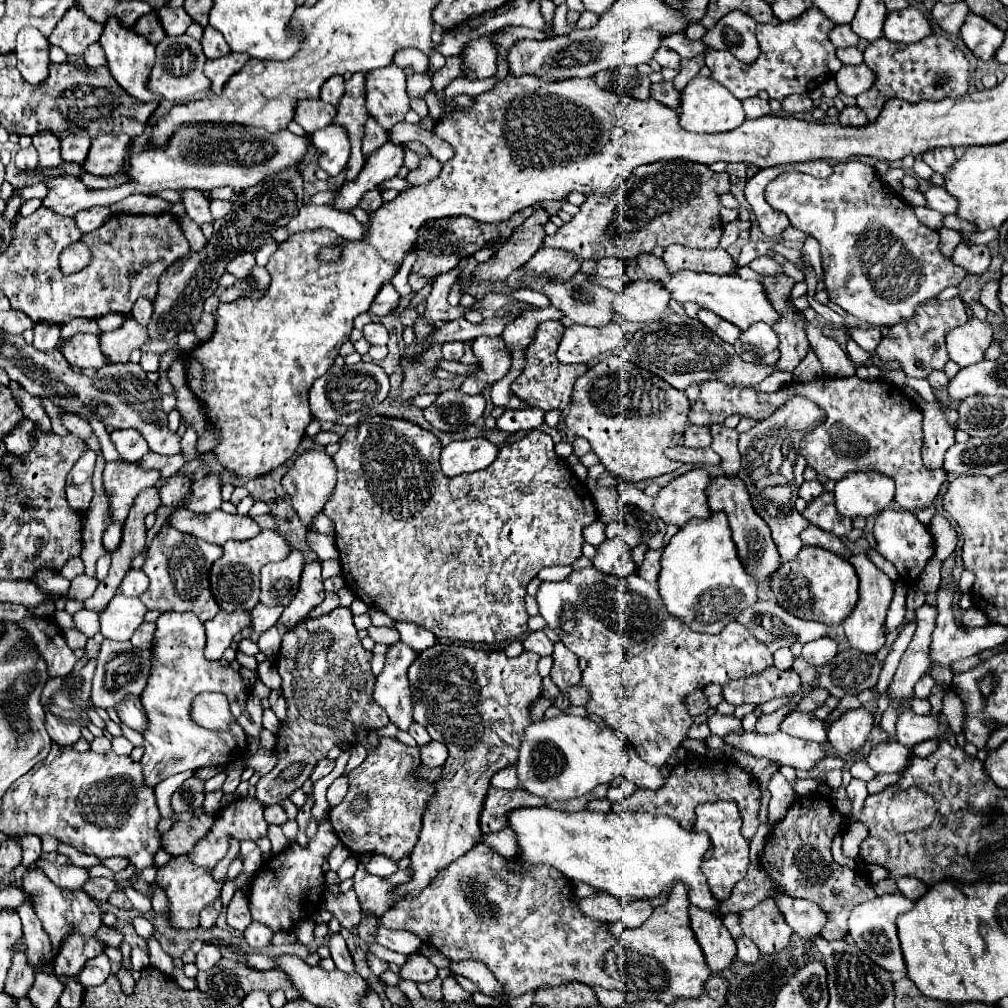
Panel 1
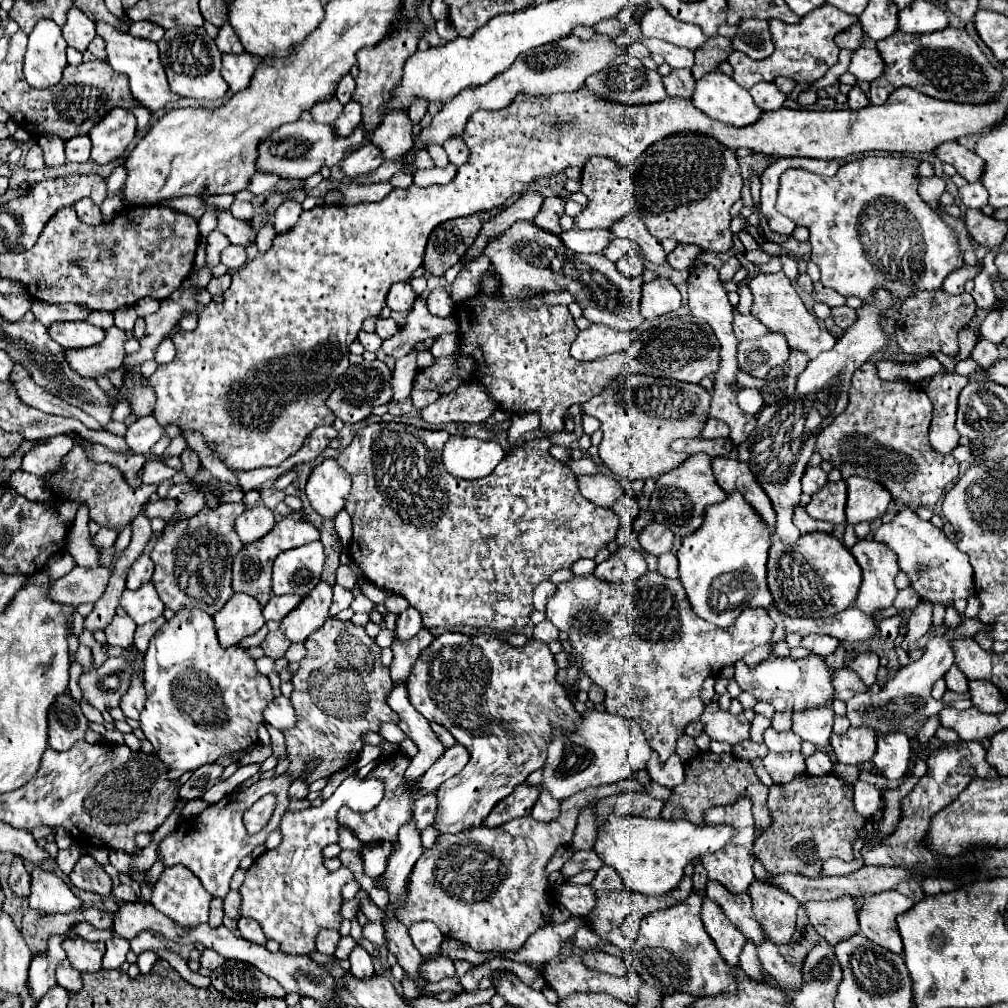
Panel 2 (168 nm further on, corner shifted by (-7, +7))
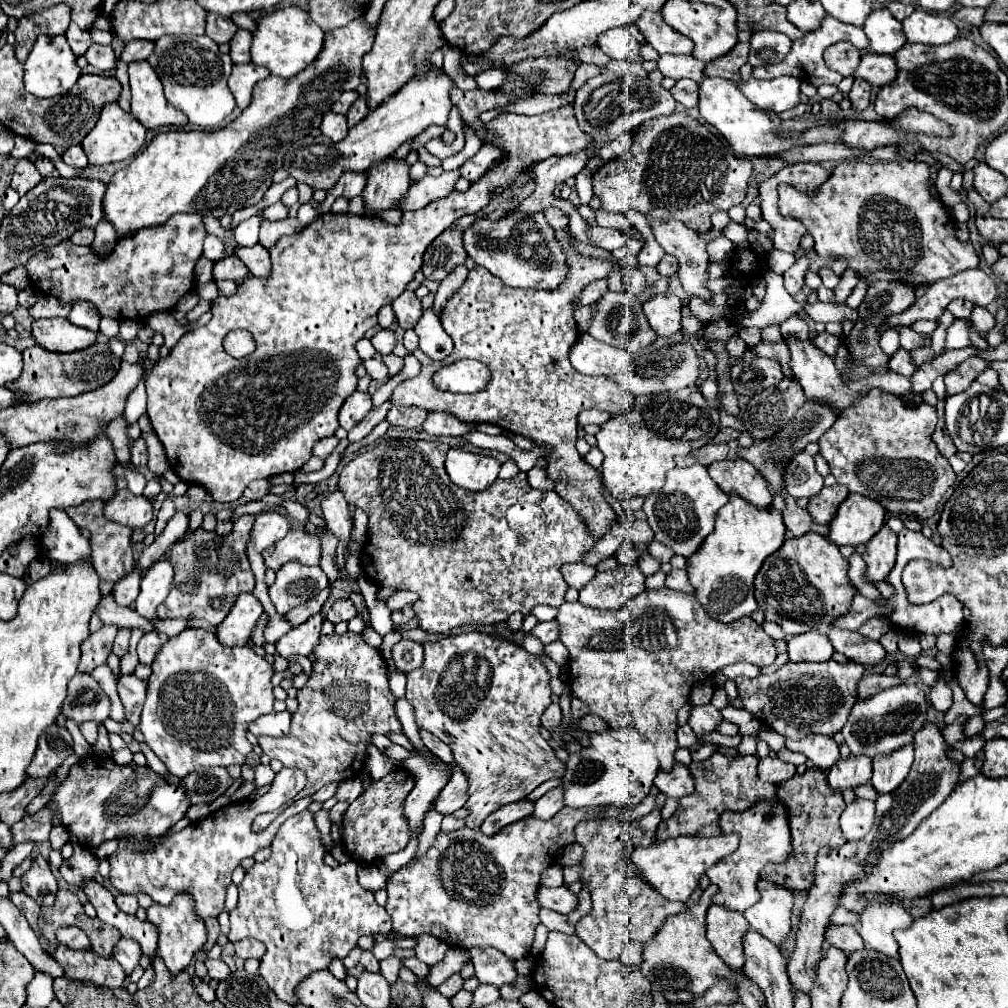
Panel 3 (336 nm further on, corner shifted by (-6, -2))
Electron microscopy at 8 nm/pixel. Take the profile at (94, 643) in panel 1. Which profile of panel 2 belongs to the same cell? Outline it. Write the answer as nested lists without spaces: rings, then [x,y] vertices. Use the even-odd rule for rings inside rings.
[[[116,616],[112,620],[112,624],[106,628],[106,638],[110,646],[122,646],[128,648],[132,646],[132,638],[134,638],[134,630],[136,624],[130,620],[130,616]]]

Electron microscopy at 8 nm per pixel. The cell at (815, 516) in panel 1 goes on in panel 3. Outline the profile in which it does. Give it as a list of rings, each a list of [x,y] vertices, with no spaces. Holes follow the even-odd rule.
[[[835,483],[831,487],[823,487],[819,495],[809,499],[807,511],[811,515],[811,519],[819,525],[829,525],[831,519],[835,517],[835,511],[839,509],[841,501],[845,501],[849,495],[849,489]]]

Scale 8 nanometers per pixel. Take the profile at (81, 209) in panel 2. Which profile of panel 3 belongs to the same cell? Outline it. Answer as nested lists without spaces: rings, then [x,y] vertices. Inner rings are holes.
[[[77,229],[75,233],[73,233],[73,237],[71,237],[71,241],[75,243],[75,245],[91,245],[93,243],[93,229]]]

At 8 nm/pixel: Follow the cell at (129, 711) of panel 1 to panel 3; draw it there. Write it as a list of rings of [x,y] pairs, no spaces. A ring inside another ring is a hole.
[[[123,675],[117,681],[117,693],[125,707],[125,719],[135,727],[139,725],[141,707],[145,701],[145,689],[147,689],[147,683],[137,679],[135,675]]]

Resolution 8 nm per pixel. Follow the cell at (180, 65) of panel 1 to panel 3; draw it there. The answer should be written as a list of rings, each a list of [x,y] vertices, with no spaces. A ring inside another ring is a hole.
[[[163,35],[155,41],[149,63],[163,81],[165,97],[179,107],[193,125],[215,127],[235,109],[235,99],[227,87],[233,63],[229,55],[219,53],[217,43],[207,35]]]

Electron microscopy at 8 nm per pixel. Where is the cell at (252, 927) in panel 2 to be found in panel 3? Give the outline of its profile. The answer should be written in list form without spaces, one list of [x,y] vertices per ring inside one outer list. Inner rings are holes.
[[[241,939],[235,943],[235,953],[241,957],[241,959],[249,959],[249,957],[257,957],[261,959],[263,953],[265,953],[265,945],[257,939]]]

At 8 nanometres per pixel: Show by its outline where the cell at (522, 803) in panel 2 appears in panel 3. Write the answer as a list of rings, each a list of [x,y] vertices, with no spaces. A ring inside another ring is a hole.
[[[529,799],[503,805],[503,807],[499,807],[497,811],[493,811],[493,813],[483,821],[481,833],[485,833],[485,835],[495,835],[495,833],[499,833],[505,825],[515,823],[515,821],[519,821],[519,819],[525,819],[525,817],[529,817],[531,813],[533,813],[533,801],[529,801]]]

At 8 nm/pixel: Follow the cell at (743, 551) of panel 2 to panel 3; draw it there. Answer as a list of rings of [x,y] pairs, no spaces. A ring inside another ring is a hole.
[[[731,493],[729,503],[717,513],[713,533],[707,535],[707,541],[703,541],[703,545],[687,559],[687,575],[689,575],[689,583],[695,587],[697,601],[707,609],[711,597],[711,617],[721,623],[731,623],[757,611],[759,605],[755,601],[755,587],[753,587],[755,575],[759,573],[763,561],[771,553],[775,553],[783,545],[783,541],[785,541],[785,525],[781,513],[775,513],[775,509],[773,511],[757,509],[745,499],[741,499],[737,493]]]

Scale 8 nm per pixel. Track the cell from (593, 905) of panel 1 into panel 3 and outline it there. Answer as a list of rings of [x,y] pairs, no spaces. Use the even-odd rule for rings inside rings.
[[[561,885],[561,887],[555,887],[555,889],[547,889],[547,887],[541,887],[539,893],[537,893],[537,899],[541,903],[541,907],[547,907],[547,909],[553,909],[561,915],[567,915],[571,913],[573,909],[577,909],[579,901],[577,901],[577,895]]]

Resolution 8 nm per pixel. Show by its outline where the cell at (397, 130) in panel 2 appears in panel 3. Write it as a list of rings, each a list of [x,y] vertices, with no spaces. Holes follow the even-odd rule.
[[[387,157],[367,169],[367,187],[363,191],[367,213],[379,209],[397,209],[399,199],[409,189],[409,163],[405,159]]]

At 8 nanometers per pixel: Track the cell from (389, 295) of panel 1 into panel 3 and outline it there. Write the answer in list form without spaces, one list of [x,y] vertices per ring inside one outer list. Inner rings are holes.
[[[403,291],[393,303],[391,303],[393,311],[395,311],[395,317],[397,317],[397,323],[403,327],[403,329],[413,329],[413,325],[419,321],[421,317],[421,303],[419,299],[415,297],[413,291]]]

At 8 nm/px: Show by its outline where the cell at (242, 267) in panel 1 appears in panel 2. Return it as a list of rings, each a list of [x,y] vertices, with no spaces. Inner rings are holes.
[[[230,244],[224,252],[222,252],[222,264],[228,266],[230,272],[242,268],[246,264],[246,250],[240,248],[240,246],[234,246]]]

